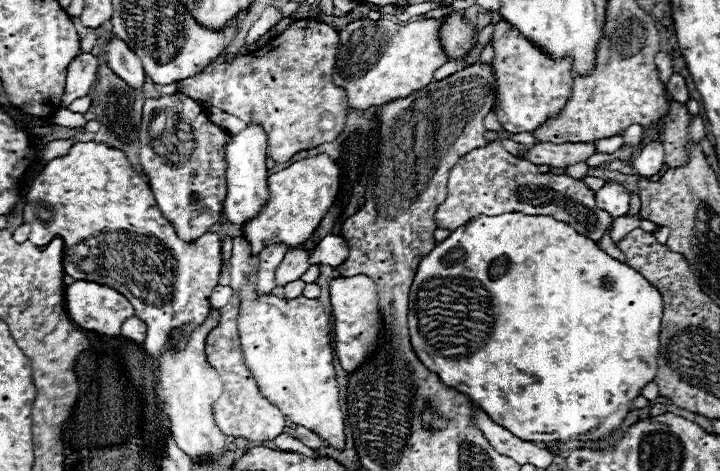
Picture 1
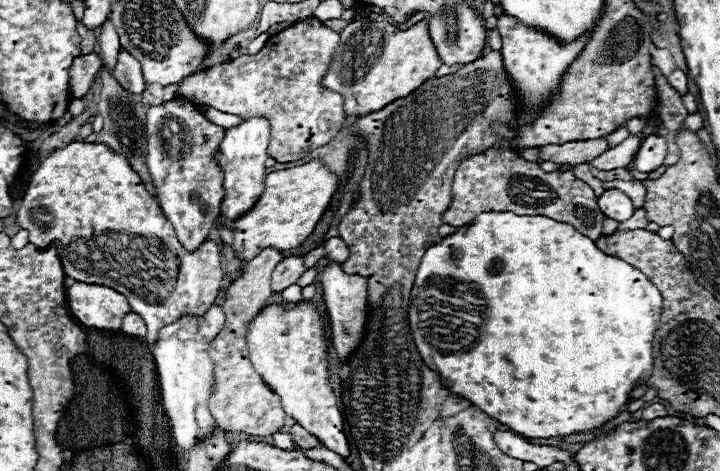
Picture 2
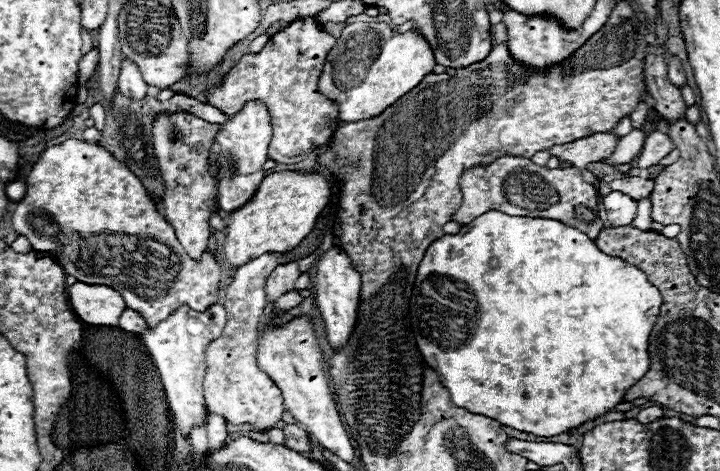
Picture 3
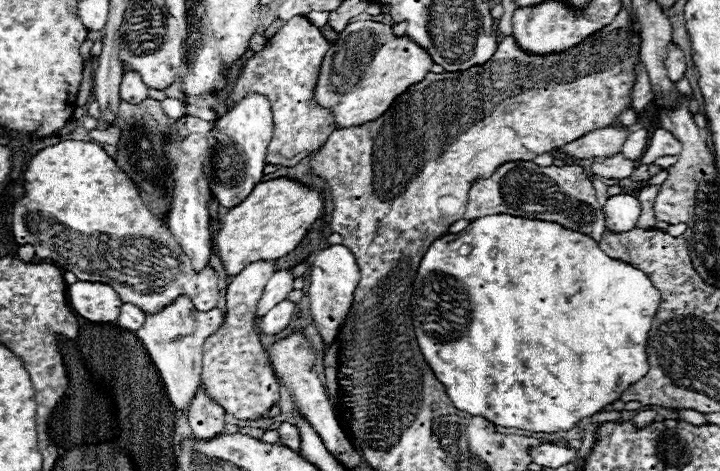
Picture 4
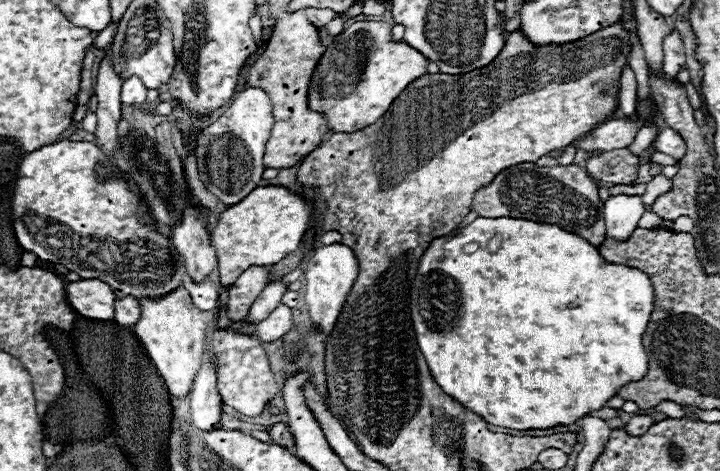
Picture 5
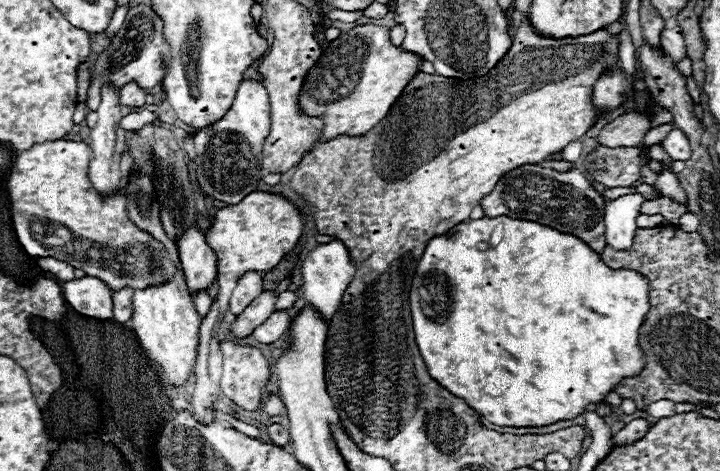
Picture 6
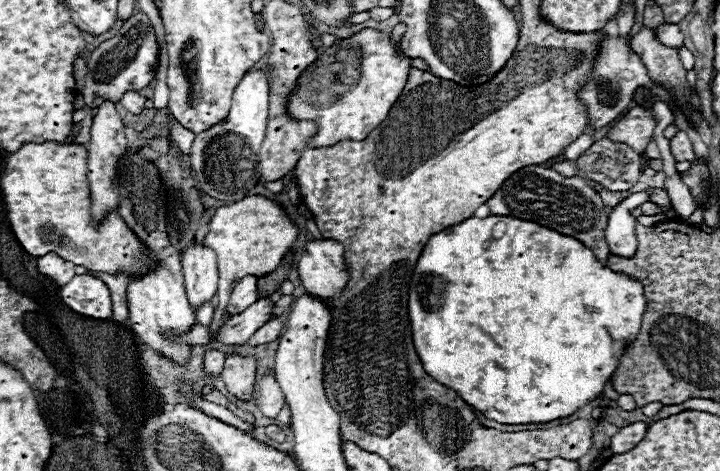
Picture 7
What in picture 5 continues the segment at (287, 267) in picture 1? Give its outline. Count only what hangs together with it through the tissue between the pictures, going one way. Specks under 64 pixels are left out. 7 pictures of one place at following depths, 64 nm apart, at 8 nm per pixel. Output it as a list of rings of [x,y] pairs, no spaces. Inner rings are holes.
[[[280,280],[268,284],[268,286],[264,288],[264,292],[254,300],[252,308],[248,310],[248,316],[246,316],[246,322],[244,322],[244,324],[250,326],[250,324],[258,324],[258,322],[262,322],[264,318],[268,318],[268,314],[280,304],[280,298],[282,298],[282,294],[284,294],[286,290],[288,290],[288,286],[282,284]]]

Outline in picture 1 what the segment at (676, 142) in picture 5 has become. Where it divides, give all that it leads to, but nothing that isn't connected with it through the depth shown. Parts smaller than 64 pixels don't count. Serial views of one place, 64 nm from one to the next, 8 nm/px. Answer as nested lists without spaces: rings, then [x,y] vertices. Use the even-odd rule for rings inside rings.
[[[652,140],[642,146],[640,152],[632,158],[632,166],[640,176],[652,176],[664,166],[664,144],[660,140]]]

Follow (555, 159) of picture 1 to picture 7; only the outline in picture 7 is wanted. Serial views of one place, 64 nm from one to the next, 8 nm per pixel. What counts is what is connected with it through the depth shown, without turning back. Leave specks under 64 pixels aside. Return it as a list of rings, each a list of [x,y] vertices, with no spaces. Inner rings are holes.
[[[636,106],[626,116],[618,118],[618,122],[614,122],[614,126],[608,130],[608,138],[626,142],[628,146],[636,148],[636,152],[640,152],[642,156],[648,142],[654,136],[654,128],[656,128],[656,120],[652,110],[644,106]]]

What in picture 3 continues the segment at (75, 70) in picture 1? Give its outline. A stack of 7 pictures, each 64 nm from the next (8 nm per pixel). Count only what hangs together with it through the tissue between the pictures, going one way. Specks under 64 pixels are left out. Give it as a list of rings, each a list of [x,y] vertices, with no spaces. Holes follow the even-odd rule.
[[[92,48],[80,60],[80,84],[84,84],[86,80],[90,80],[94,76],[96,66],[98,66],[98,48]]]

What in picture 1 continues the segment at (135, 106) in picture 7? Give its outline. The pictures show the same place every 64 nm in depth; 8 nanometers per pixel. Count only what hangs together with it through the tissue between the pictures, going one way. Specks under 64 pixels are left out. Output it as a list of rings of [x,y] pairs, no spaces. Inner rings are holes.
[[[114,38],[106,48],[106,60],[108,66],[112,68],[112,72],[116,72],[116,76],[120,76],[130,88],[142,88],[144,86],[144,68],[140,58],[118,38]]]

